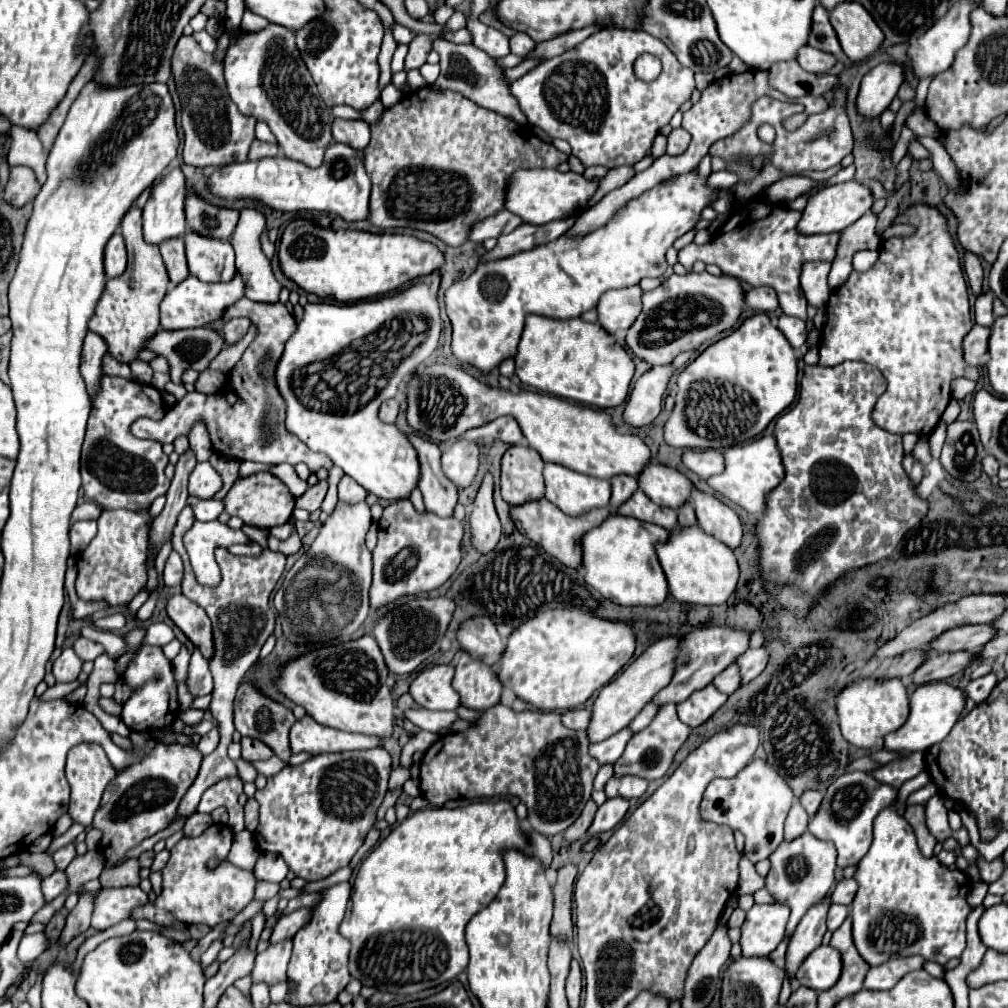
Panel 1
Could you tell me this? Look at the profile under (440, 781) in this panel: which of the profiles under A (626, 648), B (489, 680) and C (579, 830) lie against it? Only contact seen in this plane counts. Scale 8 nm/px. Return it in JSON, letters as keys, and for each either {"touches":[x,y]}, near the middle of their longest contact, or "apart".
{"A":{"touches":[544,710]},"B":{"touches":[492,705]},"C":{"touches":[578,817]}}

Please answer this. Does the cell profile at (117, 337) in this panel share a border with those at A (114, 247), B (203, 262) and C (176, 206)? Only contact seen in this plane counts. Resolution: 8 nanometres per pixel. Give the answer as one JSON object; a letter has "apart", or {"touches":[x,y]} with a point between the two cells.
{"A":{"touches":[126,256]},"B":"apart","C":{"touches":[143,234]}}

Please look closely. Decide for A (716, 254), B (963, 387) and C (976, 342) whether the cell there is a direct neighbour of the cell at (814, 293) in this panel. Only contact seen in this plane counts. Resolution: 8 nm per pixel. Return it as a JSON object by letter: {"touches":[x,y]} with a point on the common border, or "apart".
{"A":{"touches":[801,274]},"B":"apart","C":"apart"}

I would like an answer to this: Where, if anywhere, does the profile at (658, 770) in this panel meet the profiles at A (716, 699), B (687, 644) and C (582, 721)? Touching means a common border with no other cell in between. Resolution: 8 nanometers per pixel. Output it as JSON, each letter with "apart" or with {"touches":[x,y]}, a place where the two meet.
{"A":{"touches":[680,719]},"B":{"touches":[669,702]},"C":"apart"}

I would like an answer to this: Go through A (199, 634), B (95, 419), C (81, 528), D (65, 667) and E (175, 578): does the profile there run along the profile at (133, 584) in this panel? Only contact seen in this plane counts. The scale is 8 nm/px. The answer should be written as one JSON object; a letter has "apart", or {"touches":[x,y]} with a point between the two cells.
{"A":"apart","B":{"touches":[126,509]},"C":{"touches":[92,539]},"D":"apart","E":"apart"}

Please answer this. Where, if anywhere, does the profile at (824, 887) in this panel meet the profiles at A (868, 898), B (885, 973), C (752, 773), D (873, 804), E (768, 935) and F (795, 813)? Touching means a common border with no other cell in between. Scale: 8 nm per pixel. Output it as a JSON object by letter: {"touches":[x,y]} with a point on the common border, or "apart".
{"A":"apart","B":"apart","C":{"touches":[774,849]},"D":{"touches":[827,840]},"E":{"touches":[789,914]},"F":{"touches":[795,838]}}

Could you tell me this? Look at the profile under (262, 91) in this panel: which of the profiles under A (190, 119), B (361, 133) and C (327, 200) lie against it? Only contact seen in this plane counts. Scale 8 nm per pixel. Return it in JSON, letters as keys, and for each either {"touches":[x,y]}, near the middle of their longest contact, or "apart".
{"A":{"touches":[230,97]},"B":{"touches":[331,129]},"C":{"touches":[304,163]}}

